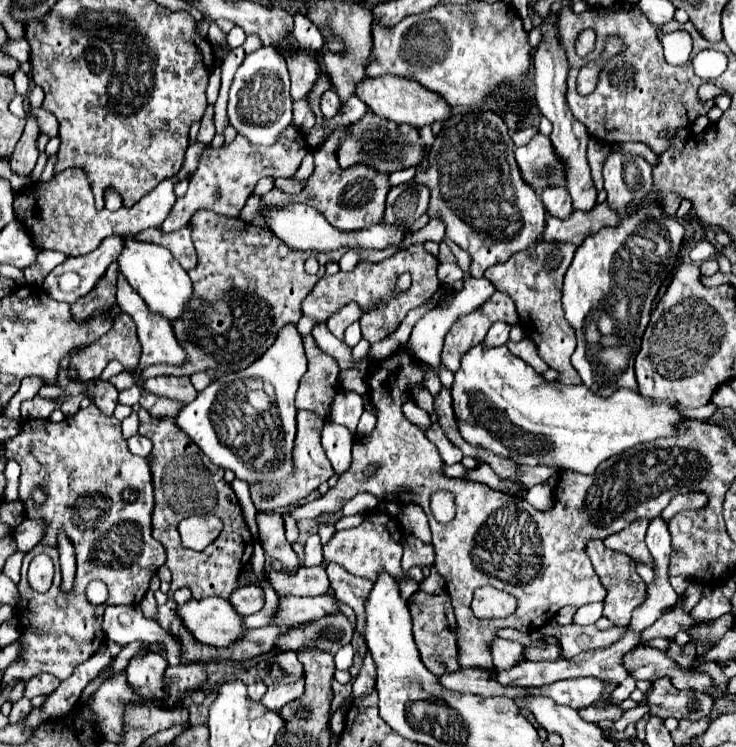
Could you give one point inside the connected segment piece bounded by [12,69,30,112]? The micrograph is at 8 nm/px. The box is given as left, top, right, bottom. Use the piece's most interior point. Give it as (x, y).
(20, 78)

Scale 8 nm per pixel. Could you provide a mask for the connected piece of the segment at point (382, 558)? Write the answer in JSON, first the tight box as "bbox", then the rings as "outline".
{"bbox":[324,512,404,580],"outline":[[[370,512],[370,516],[356,528],[340,530],[336,532],[328,544],[324,546],[324,560],[326,562],[338,562],[346,570],[350,570],[354,576],[366,576],[368,580],[376,580],[374,576],[382,570],[386,570],[392,578],[404,576],[404,570],[400,568],[400,560],[403,556],[404,532],[400,524],[392,516],[384,512]]]}

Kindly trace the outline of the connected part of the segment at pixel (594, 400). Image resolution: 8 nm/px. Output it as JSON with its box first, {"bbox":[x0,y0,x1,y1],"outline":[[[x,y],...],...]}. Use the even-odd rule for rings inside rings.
{"bbox":[452,344,690,474],"outline":[[[478,344],[470,348],[462,358],[460,370],[454,374],[452,400],[458,430],[466,442],[478,444],[478,448],[486,448],[496,456],[518,460],[518,464],[546,464],[558,470],[570,468],[580,474],[592,474],[600,462],[616,456],[618,452],[624,452],[626,448],[634,448],[634,444],[646,444],[662,436],[672,436],[678,432],[680,424],[690,420],[678,412],[678,404],[668,400],[646,400],[646,396],[640,396],[638,390],[618,388],[612,396],[602,398],[590,392],[590,388],[584,384],[566,386],[558,382],[546,382],[542,374],[512,356],[508,346],[488,348],[484,344]],[[530,440],[542,440],[550,444],[548,450],[534,448],[534,462],[530,460]]]}

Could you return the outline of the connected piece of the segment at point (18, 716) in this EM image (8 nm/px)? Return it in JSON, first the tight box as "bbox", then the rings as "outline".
{"bbox":[10,698,32,724],"outline":[[[20,698],[14,706],[12,706],[12,712],[10,712],[10,722],[12,724],[18,724],[18,722],[22,722],[28,714],[30,714],[30,710],[32,710],[32,706],[30,706],[30,700],[28,698]]]}

